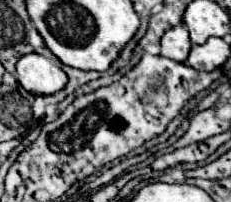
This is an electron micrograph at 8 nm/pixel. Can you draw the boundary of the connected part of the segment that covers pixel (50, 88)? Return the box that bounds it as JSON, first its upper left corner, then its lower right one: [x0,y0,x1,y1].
[16,53,68,95]

